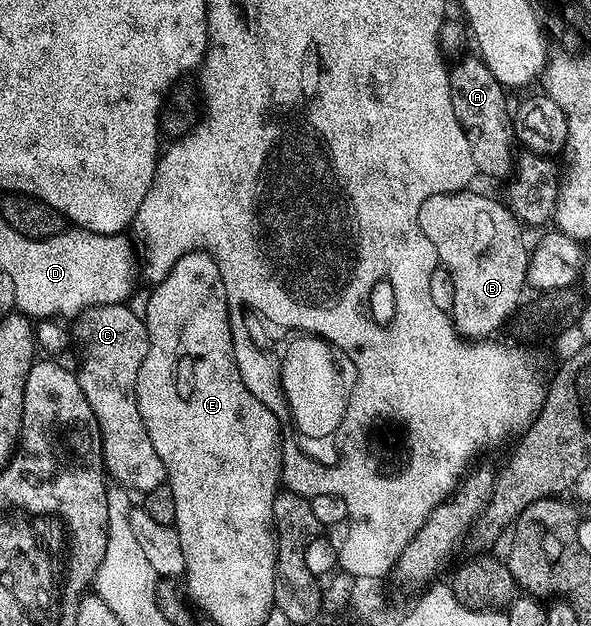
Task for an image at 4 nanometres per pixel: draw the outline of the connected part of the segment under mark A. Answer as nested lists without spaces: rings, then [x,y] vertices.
[[[472,55],[459,61],[449,69],[451,78],[451,102],[453,111],[469,139],[473,151],[473,163],[480,174],[487,177],[510,178],[517,160],[517,142],[513,124],[513,109],[507,106],[508,90],[499,82],[498,77],[485,67],[478,56]]]

